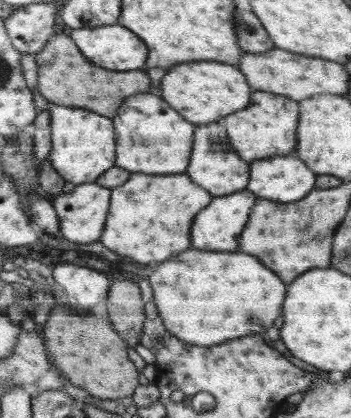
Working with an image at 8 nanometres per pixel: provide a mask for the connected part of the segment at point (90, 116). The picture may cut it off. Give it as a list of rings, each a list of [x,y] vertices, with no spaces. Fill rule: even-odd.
[[[57,104],[52,106],[52,111],[53,151],[51,159],[53,167],[62,178],[78,187],[98,182],[106,171],[116,167],[118,137],[116,137],[114,121],[110,117],[88,108],[72,108]]]

